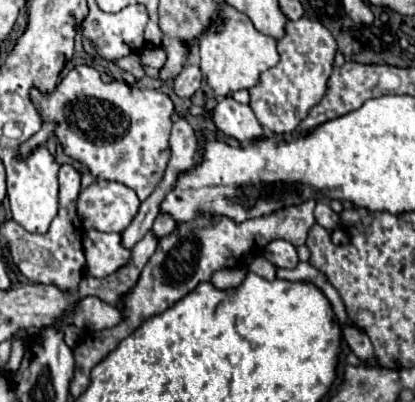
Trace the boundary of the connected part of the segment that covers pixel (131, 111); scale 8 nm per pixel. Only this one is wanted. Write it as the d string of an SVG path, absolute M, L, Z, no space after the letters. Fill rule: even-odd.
M82 64L82 66L74 66L56 84L52 94L42 94L38 88L32 88L30 100L44 122L56 122L54 136L62 144L64 154L68 154L70 158L84 164L94 178L120 182L120 184L132 188L140 200L148 198L154 192L154 188L160 184L166 164L170 160L168 138L170 138L170 128L172 128L170 116L174 112L174 104L166 94L162 94L158 90L128 86L124 80L114 80L114 82L106 84L106 82L102 82L98 70Z

